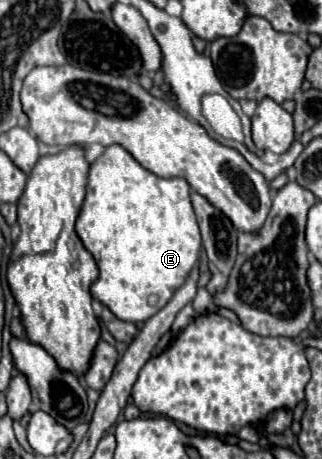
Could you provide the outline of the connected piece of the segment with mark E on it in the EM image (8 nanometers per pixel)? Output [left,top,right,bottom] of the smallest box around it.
[77,146,201,322]

